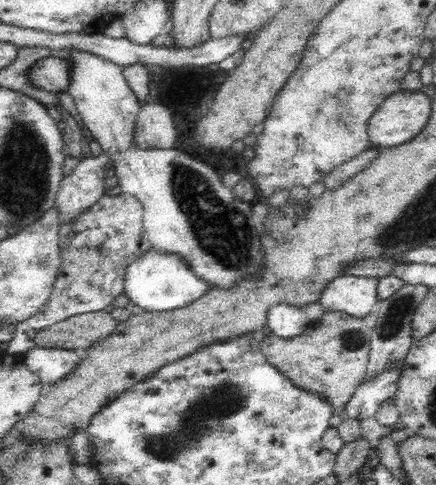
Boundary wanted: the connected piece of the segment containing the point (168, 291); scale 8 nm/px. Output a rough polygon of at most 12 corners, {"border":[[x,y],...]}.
{"border":[[153,248],[127,268],[129,301],[181,309],[209,289],[183,258]]}

